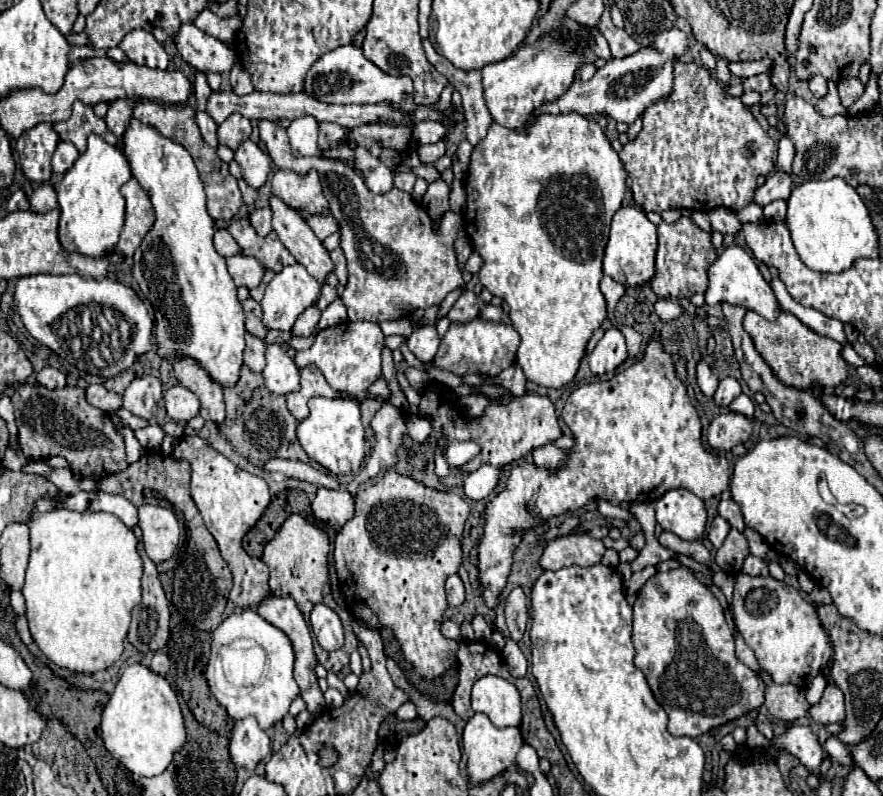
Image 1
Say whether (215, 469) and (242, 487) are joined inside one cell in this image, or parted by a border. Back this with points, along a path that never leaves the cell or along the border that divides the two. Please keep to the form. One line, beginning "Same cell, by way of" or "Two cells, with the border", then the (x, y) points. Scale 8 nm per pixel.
Same cell, by way of (231, 479)

